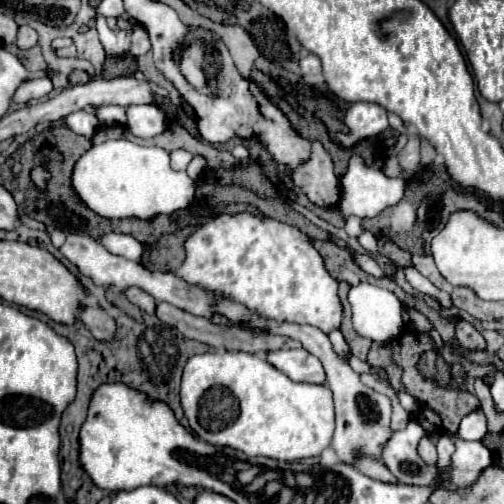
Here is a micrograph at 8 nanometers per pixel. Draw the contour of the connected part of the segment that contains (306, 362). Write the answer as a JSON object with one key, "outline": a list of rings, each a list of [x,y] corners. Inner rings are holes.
{"outline":[[[278,349],[278,351],[266,351],[268,363],[288,375],[294,381],[304,383],[324,383],[326,373],[322,369],[322,363],[318,357],[310,357],[306,349]]]}

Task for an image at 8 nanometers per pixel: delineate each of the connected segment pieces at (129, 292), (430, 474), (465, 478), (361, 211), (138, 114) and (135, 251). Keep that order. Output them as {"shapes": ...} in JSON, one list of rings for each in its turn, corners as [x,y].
{"shapes":[[[[130,287],[130,289],[124,289],[122,293],[124,293],[124,297],[128,297],[128,301],[130,301],[132,305],[140,307],[142,311],[146,311],[146,313],[150,313],[150,315],[154,313],[156,301],[154,301],[154,297],[150,297],[146,291],[142,291],[142,289],[138,289],[138,287]]],[[[410,419],[406,429],[394,431],[382,449],[382,463],[398,477],[400,483],[408,485],[430,485],[438,469],[428,467],[416,447],[418,447],[418,421]]],[[[446,432],[454,439],[456,450],[452,455],[454,469],[448,473],[448,479],[444,481],[444,487],[458,489],[474,483],[480,473],[492,463],[492,455],[488,447],[482,441],[464,441],[458,433]]],[[[352,155],[348,171],[342,177],[342,187],[344,187],[344,197],[338,205],[338,209],[344,217],[350,217],[350,215],[358,215],[362,219],[376,217],[386,207],[396,205],[404,195],[404,181],[402,179],[390,179],[380,169],[364,165],[364,159],[360,155]]],[[[128,105],[126,127],[136,137],[154,137],[166,131],[166,117],[156,105]]],[[[106,233],[98,237],[98,241],[112,253],[130,261],[140,261],[144,253],[144,245],[126,233]]]]}

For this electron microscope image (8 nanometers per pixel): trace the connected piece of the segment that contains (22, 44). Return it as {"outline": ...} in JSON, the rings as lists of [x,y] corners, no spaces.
{"outline":[[[28,25],[18,27],[18,35],[16,35],[16,47],[18,49],[26,51],[26,49],[34,47],[36,43],[38,43],[38,33],[32,27],[28,27]]]}

